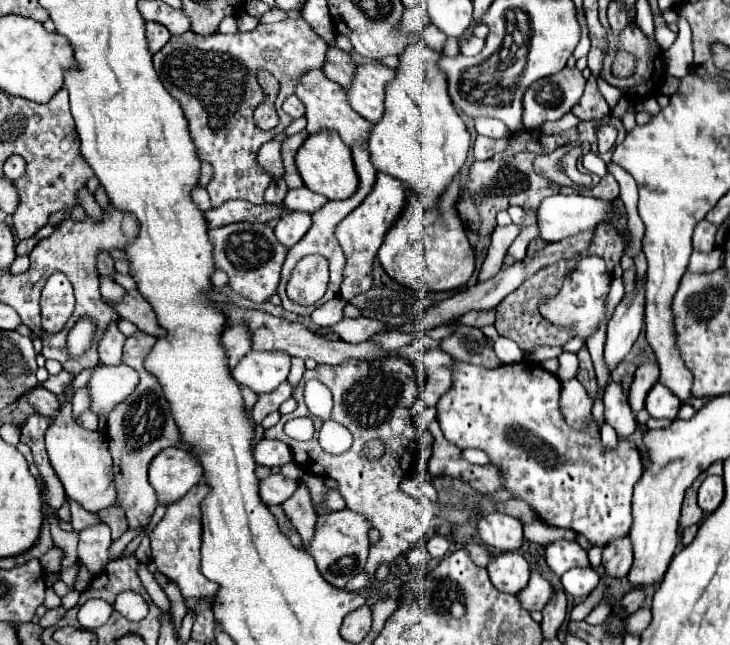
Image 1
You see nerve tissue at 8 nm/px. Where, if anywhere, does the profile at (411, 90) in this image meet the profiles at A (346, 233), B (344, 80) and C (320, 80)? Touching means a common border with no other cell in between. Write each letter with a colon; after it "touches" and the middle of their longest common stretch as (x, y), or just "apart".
A: touches (395, 178)
B: apart
C: touches (370, 133)

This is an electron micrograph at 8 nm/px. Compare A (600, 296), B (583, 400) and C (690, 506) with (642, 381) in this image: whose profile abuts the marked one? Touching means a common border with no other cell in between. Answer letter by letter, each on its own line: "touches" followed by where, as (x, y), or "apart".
A: apart
B: apart
C: apart

